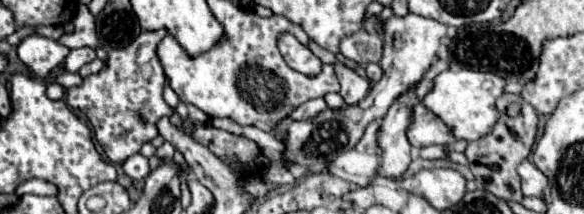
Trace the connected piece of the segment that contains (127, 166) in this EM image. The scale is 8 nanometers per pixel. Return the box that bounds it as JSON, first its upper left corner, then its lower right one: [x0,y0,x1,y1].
[123,153,149,179]

